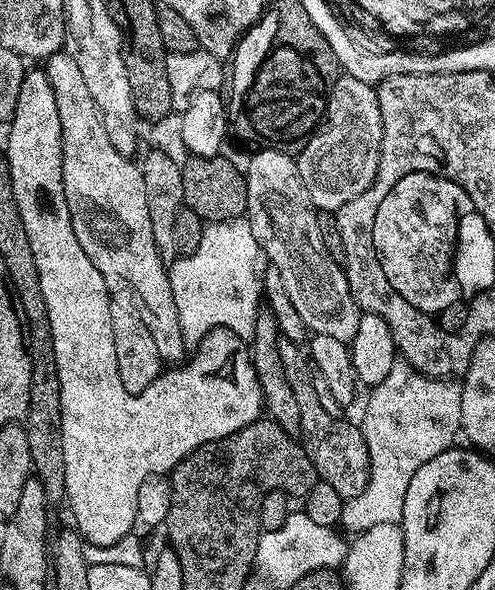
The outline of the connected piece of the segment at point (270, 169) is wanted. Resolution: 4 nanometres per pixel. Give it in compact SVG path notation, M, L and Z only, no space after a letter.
M266 146L255 151L250 156L248 166L244 170L248 202L246 203L246 216L252 226L252 234L256 234L256 242L261 255L269 263L280 270L280 278L284 281L284 290L288 290L288 298L292 298L292 306L304 318L307 329L314 334L328 334L328 338L340 338L351 341L356 334L360 309L354 300L352 290L348 286L346 269L336 263L329 256L326 243L320 236L319 225L316 222L319 209L315 208L304 182L300 178L297 159L289 156L289 151L278 146Z

